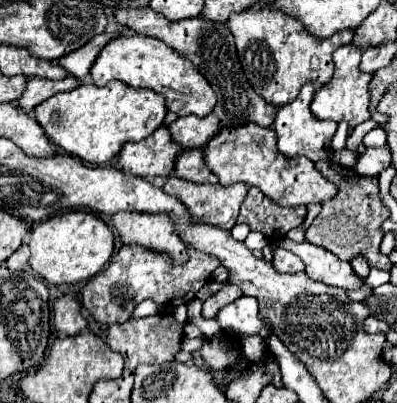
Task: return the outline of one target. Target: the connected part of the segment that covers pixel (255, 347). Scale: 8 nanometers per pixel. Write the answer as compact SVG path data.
M258 335L243 338L240 345L242 345L243 354L251 362L259 359L268 349L265 341Z

